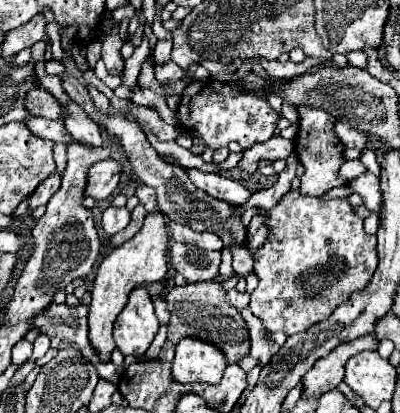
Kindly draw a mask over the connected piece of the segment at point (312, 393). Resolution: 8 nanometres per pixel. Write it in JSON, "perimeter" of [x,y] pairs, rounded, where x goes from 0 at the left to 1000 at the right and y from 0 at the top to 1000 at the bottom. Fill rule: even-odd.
{"perimeter":[[[933,806],[873,831],[853,831],[818,864],[798,869],[793,884],[783,884],[783,893],[758,913],[758,932],[763,932],[758,961],[793,961],[803,952],[818,952],[823,942],[838,942],[858,923],[863,879],[873,874],[873,864],[903,850],[943,850],[943,840],[948,826],[943,816],[933,816]]]}

